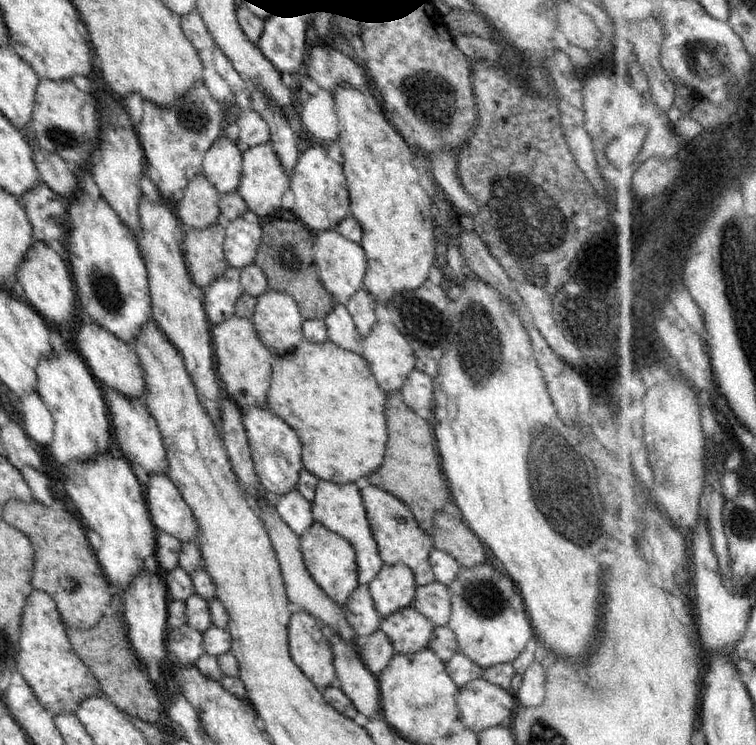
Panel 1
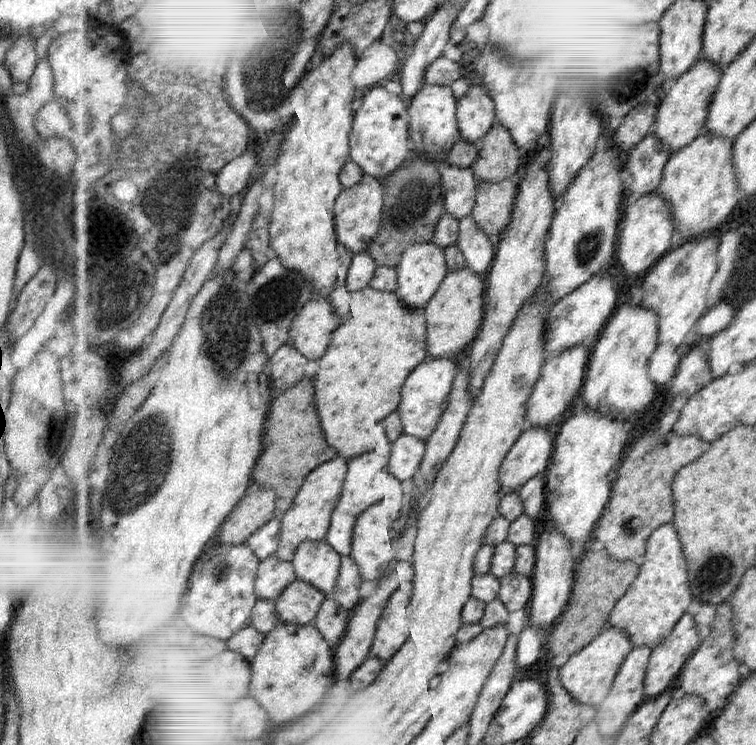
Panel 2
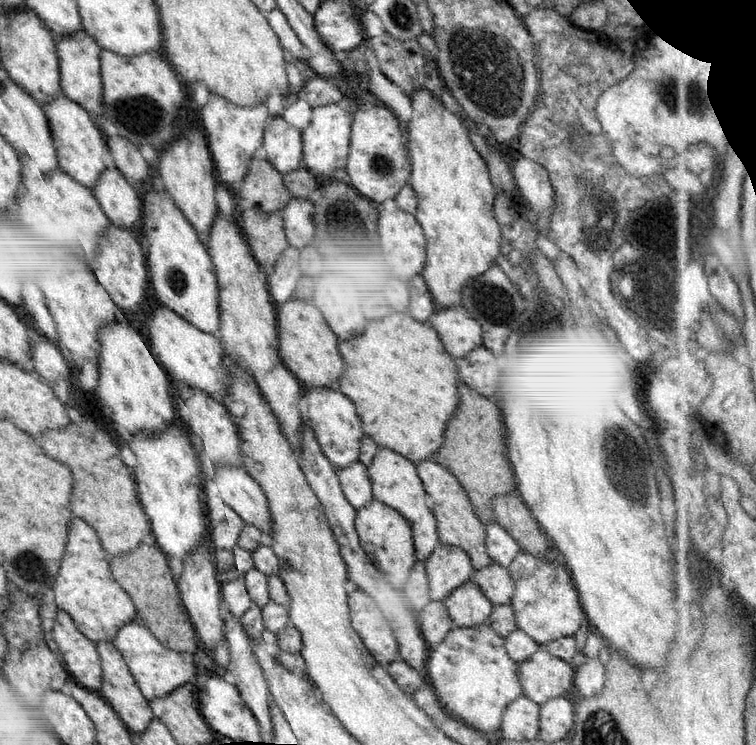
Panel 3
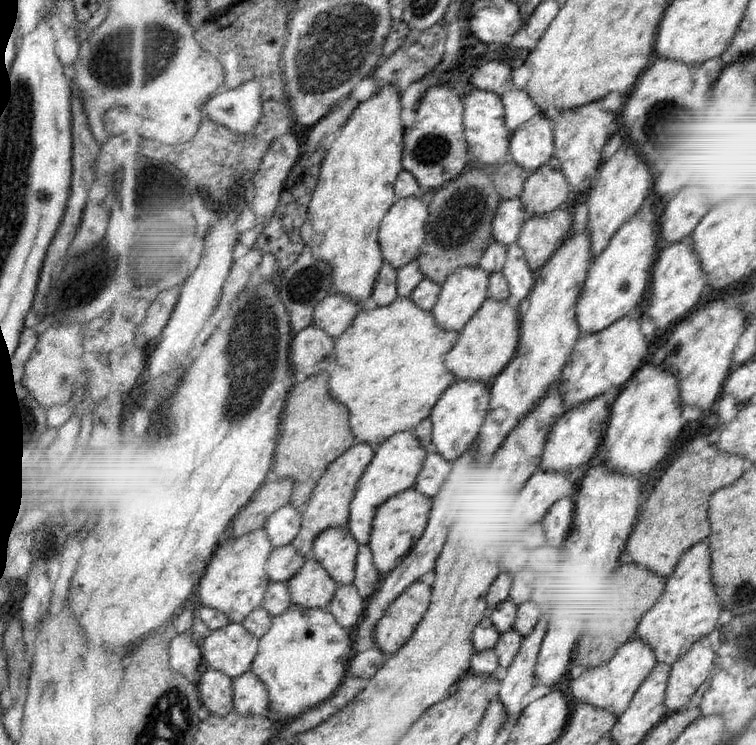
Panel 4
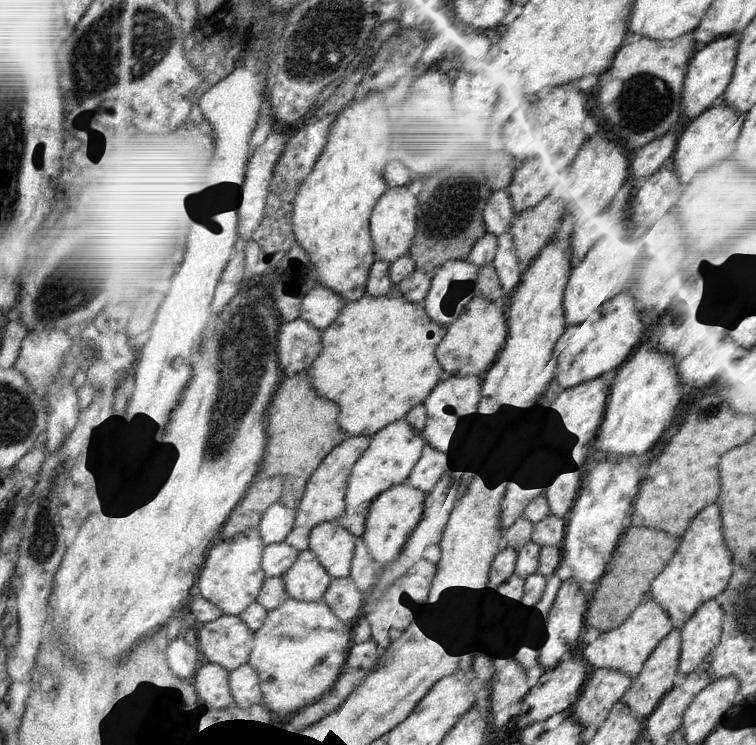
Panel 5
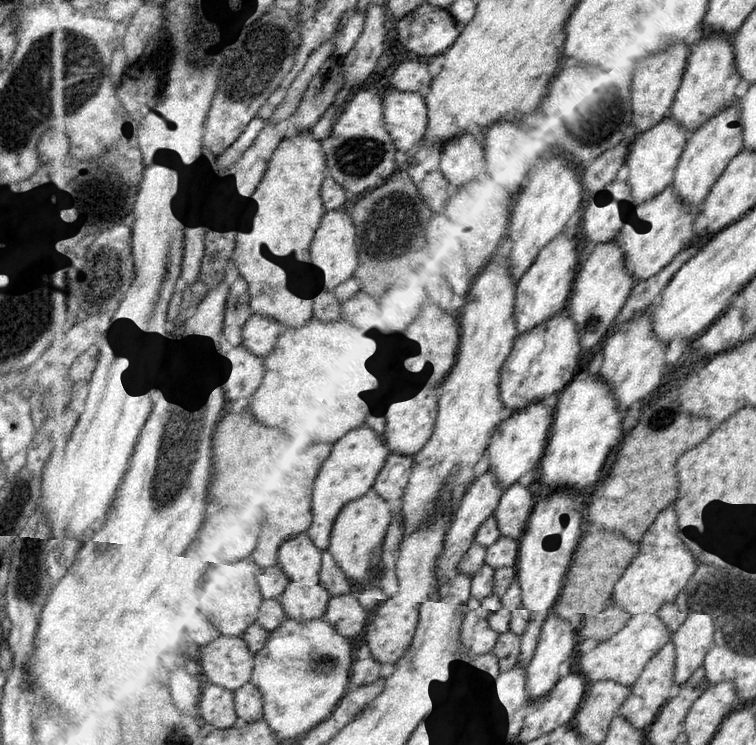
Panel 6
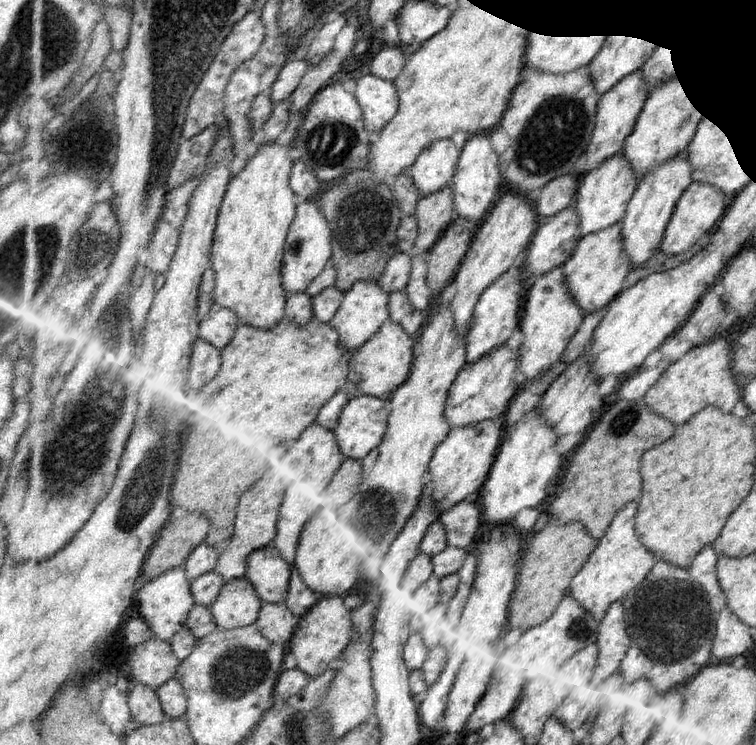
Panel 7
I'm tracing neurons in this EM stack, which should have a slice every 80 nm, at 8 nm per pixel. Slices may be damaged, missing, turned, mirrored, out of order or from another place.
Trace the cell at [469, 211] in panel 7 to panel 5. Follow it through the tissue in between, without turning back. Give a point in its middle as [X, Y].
[562, 111]

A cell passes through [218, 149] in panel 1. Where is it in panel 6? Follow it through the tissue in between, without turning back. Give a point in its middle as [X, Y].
[462, 158]

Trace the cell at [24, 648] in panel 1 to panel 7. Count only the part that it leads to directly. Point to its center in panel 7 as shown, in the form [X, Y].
[622, 564]

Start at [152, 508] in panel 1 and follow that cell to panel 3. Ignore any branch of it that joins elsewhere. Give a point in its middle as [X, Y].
[229, 485]

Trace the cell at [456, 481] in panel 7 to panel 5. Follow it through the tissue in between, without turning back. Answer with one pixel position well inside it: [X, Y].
[574, 419]

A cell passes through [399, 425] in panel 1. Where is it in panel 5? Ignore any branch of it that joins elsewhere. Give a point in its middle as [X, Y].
[303, 429]

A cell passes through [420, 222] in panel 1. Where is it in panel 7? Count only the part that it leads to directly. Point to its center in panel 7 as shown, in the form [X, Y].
[253, 225]

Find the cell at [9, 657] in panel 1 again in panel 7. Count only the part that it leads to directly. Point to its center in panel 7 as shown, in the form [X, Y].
[692, 484]

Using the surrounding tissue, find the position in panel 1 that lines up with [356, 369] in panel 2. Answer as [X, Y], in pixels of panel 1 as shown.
[351, 401]

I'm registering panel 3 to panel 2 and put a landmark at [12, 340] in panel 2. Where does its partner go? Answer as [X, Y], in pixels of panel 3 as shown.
[751, 340]

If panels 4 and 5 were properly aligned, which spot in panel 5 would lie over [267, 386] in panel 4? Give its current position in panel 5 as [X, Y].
[261, 378]

